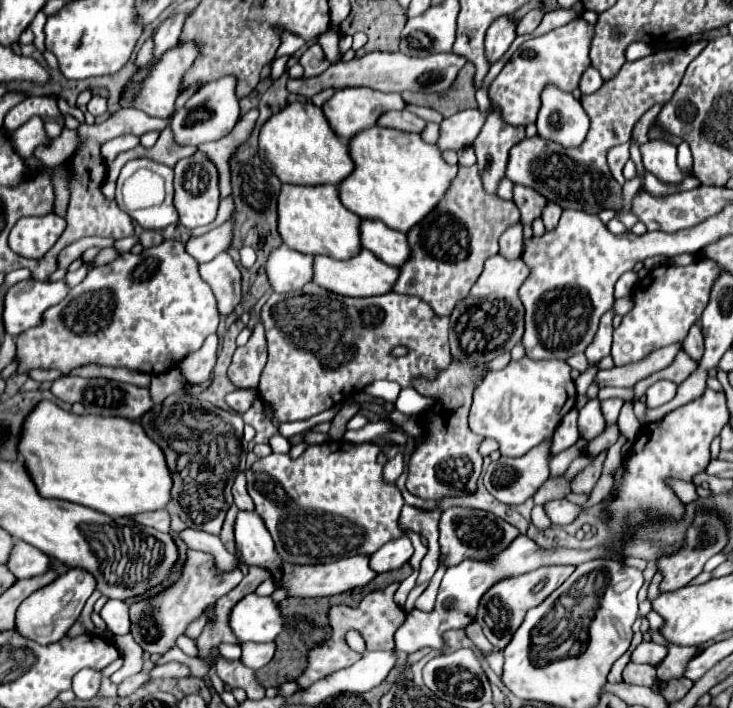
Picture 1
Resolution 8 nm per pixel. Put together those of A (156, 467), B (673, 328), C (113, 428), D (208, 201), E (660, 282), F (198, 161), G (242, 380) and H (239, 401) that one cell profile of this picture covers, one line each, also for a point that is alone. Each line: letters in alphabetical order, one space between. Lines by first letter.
A C
B E
D F
G
H

